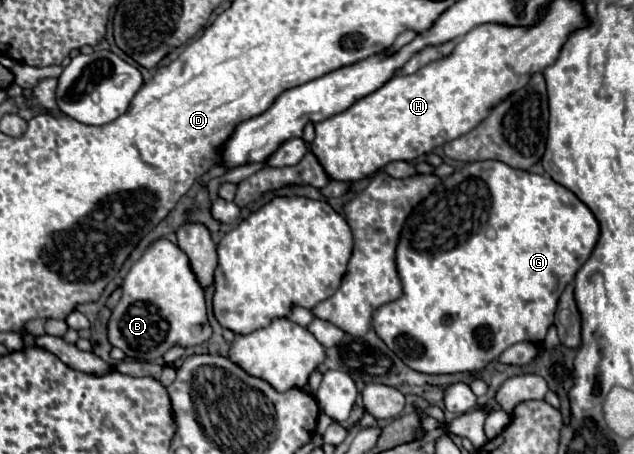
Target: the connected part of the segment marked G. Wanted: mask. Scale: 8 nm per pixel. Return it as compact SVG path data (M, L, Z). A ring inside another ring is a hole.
M480 161L480 163L468 163L462 169L456 169L454 175L446 177L434 193L424 199L408 217L408 227L404 225L400 243L396 249L396 263L398 263L398 273L402 279L404 293L398 301L386 303L374 311L372 325L376 335L414 371L420 373L460 373L460 371L480 371L484 369L490 361L498 359L498 355L508 349L510 345L528 341L534 345L540 345L554 323L554 311L558 305L558 299L564 291L564 287L574 279L576 271L586 263L590 257L596 241L600 237L600 225L592 211L566 187L558 185L550 177L528 173L522 169L514 169L502 161Z

